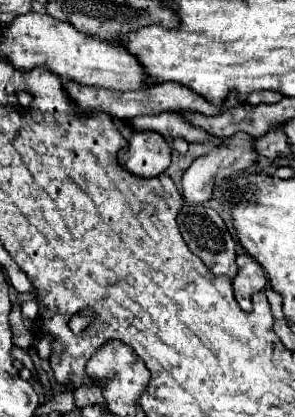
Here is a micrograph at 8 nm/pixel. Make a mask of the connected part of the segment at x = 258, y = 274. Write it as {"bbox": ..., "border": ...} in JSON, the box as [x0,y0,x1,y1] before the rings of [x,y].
{"bbox":[233,254,267,312],"border":[[[249,254],[237,256],[237,266],[239,266],[239,272],[233,278],[235,298],[245,312],[251,312],[251,308],[253,308],[251,296],[267,286],[267,278],[265,278],[263,268]]]}

